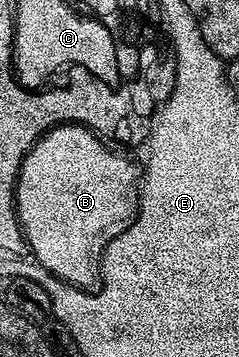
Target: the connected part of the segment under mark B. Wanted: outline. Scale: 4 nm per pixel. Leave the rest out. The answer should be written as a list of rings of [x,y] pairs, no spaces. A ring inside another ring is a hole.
[[[56,125],[55,128],[49,129],[36,141],[35,146],[28,152],[27,157],[23,160],[20,168],[19,178],[16,184],[16,215],[20,218],[20,228],[24,232],[27,251],[30,253],[31,259],[37,260],[46,270],[50,270],[52,276],[56,276],[56,270],[66,270],[62,264],[64,262],[76,262],[76,252],[78,250],[92,250],[92,252],[104,252],[102,250],[102,232],[116,232],[121,235],[120,228],[125,228],[124,224],[128,224],[128,220],[138,214],[140,209],[140,185],[138,183],[138,175],[128,168],[128,164],[124,164],[124,154],[119,151],[111,152],[109,145],[102,141],[92,131],[87,128],[74,128],[71,125]],[[124,188],[128,188],[128,192],[132,192],[130,196],[120,196],[120,192],[124,192]]]

